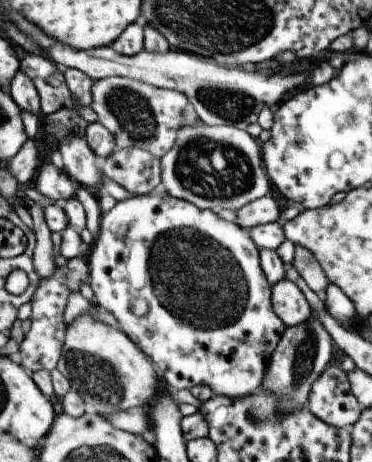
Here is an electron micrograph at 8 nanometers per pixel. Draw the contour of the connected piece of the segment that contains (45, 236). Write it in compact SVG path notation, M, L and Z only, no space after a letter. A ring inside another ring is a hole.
M35 202L28 207L33 220L33 231L35 232L36 246L34 247L33 264L35 273L41 280L50 278L56 270L54 262L54 248L52 247L51 230L45 220L42 206Z

